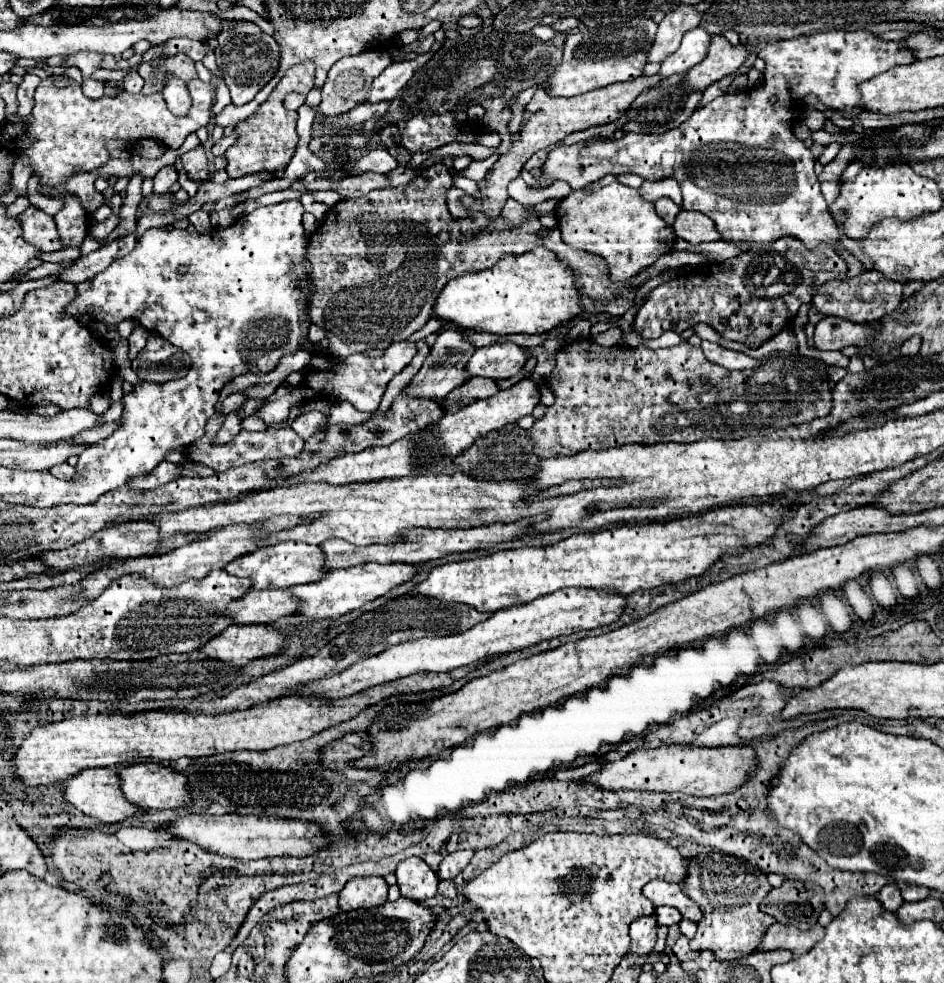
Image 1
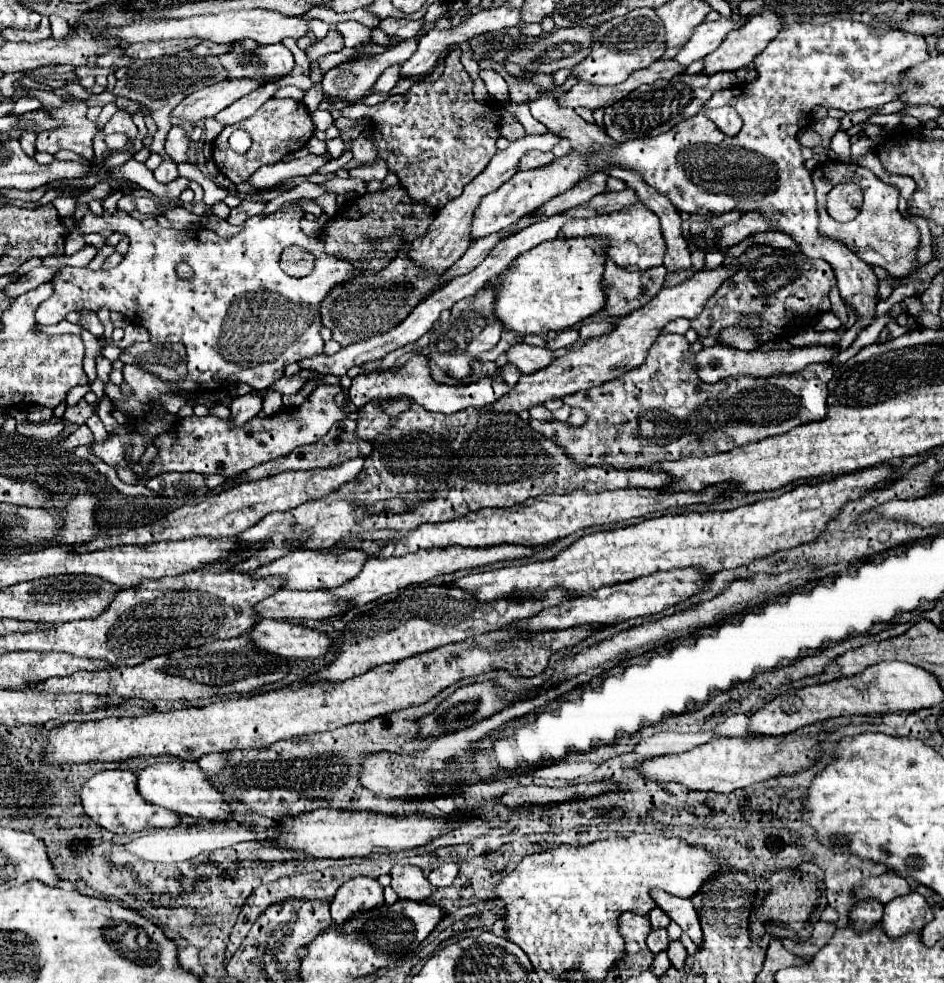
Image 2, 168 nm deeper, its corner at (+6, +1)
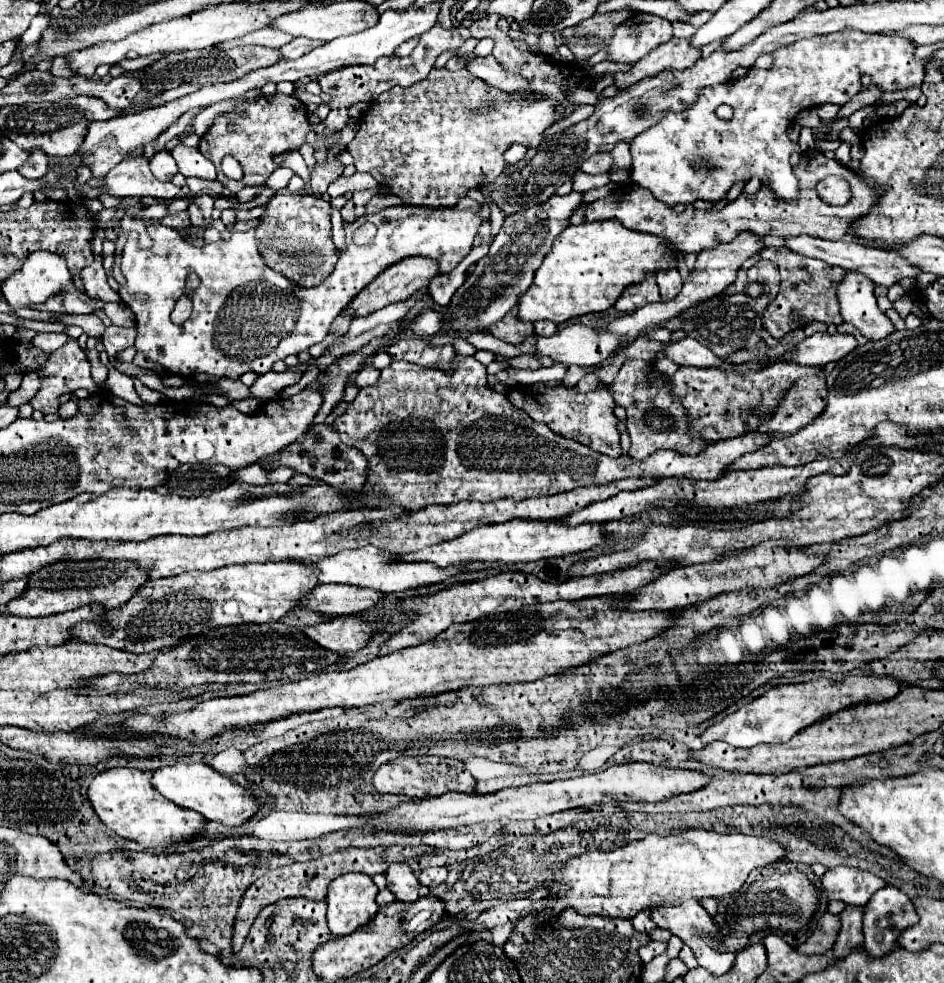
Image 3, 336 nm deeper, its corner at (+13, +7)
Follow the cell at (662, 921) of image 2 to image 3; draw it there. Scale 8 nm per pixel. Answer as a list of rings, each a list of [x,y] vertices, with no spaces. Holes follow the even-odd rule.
[[[643,910],[643,912],[639,912],[639,914],[631,920],[637,932],[651,932],[653,928],[657,928],[655,922],[651,922],[651,916],[649,916],[649,914],[651,914],[649,910]]]

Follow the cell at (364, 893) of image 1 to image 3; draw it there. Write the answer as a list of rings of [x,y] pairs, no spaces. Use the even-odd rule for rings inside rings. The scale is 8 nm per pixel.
[[[343,874],[335,878],[329,886],[327,894],[327,922],[333,936],[347,936],[355,932],[357,928],[365,926],[375,914],[377,914],[377,898],[379,888],[373,884],[373,880],[367,874]]]

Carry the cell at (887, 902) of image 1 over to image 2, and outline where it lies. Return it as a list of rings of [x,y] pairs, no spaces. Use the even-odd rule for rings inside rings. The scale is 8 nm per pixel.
[[[868,898],[868,900],[860,900],[860,904],[854,906],[854,910],[850,912],[850,920],[854,920],[858,928],[866,928],[872,926],[872,922],[882,920],[882,912],[884,906],[878,900]]]

